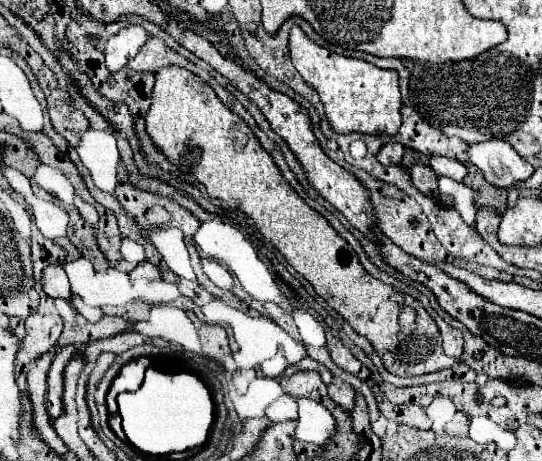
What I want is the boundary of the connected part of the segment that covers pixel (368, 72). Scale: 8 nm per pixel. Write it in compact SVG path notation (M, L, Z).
M296 26L290 32L290 58L294 68L304 78L304 82L318 92L324 104L328 124L336 134L350 134L350 132L372 134L372 136L398 134L398 128L402 124L400 120L402 98L396 70L380 70L370 62L338 56L326 48L320 48Z

